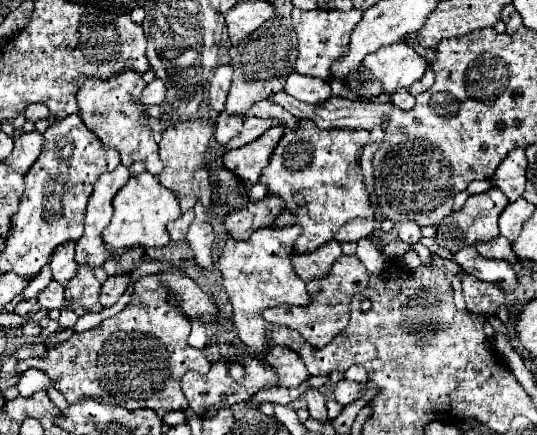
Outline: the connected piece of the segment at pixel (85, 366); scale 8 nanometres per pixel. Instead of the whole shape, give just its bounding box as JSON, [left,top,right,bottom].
[16,275,210,417]

